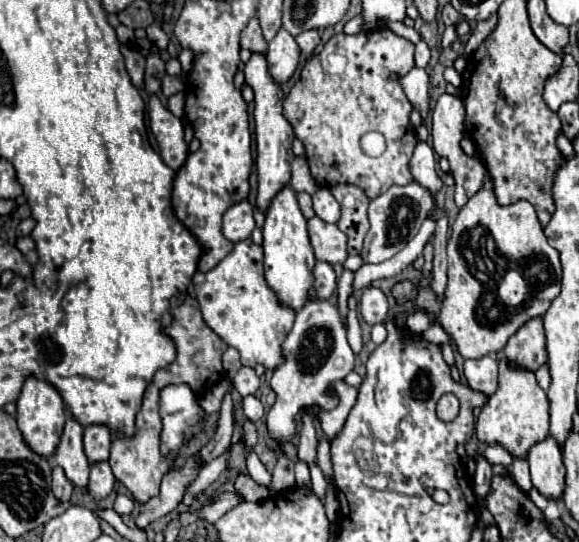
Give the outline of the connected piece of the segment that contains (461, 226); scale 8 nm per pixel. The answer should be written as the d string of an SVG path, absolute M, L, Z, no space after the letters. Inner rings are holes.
M487 176L481 190L469 198L469 202L459 210L459 216L457 220L453 222L451 226L451 236L449 236L449 244L447 244L447 260L449 260L449 268L447 268L447 276L449 276L449 282L447 282L447 288L445 288L445 298L443 298L443 304L441 304L441 312L439 316L433 321L423 313L416 313L409 316L406 320L407 329L413 334L420 334L427 330L434 322L441 325L441 327L449 334L455 344L457 344L457 350L463 358L483 358L483 356L489 356L489 354L497 354L509 340L511 334L515 334L529 318L535 318L535 316L543 316L551 304L551 300L561 292L561 264L559 264L559 252L555 248L549 246L545 234L543 234L543 228L537 220L537 214L535 214L535 208L525 202L525 200L519 200L515 204L509 204L509 206L499 206L497 204L497 198L493 194L493 182L491 178Z

